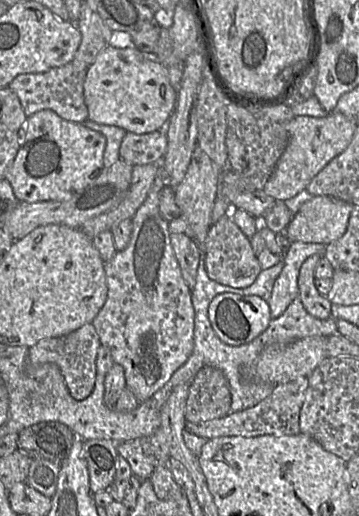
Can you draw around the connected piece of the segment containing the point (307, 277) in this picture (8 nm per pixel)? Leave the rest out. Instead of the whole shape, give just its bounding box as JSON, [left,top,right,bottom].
[298,256,332,319]

